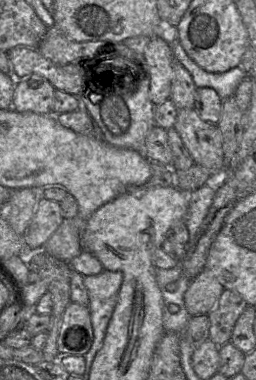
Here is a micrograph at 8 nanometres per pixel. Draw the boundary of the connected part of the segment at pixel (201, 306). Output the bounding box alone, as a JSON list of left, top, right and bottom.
[184,269,224,315]

